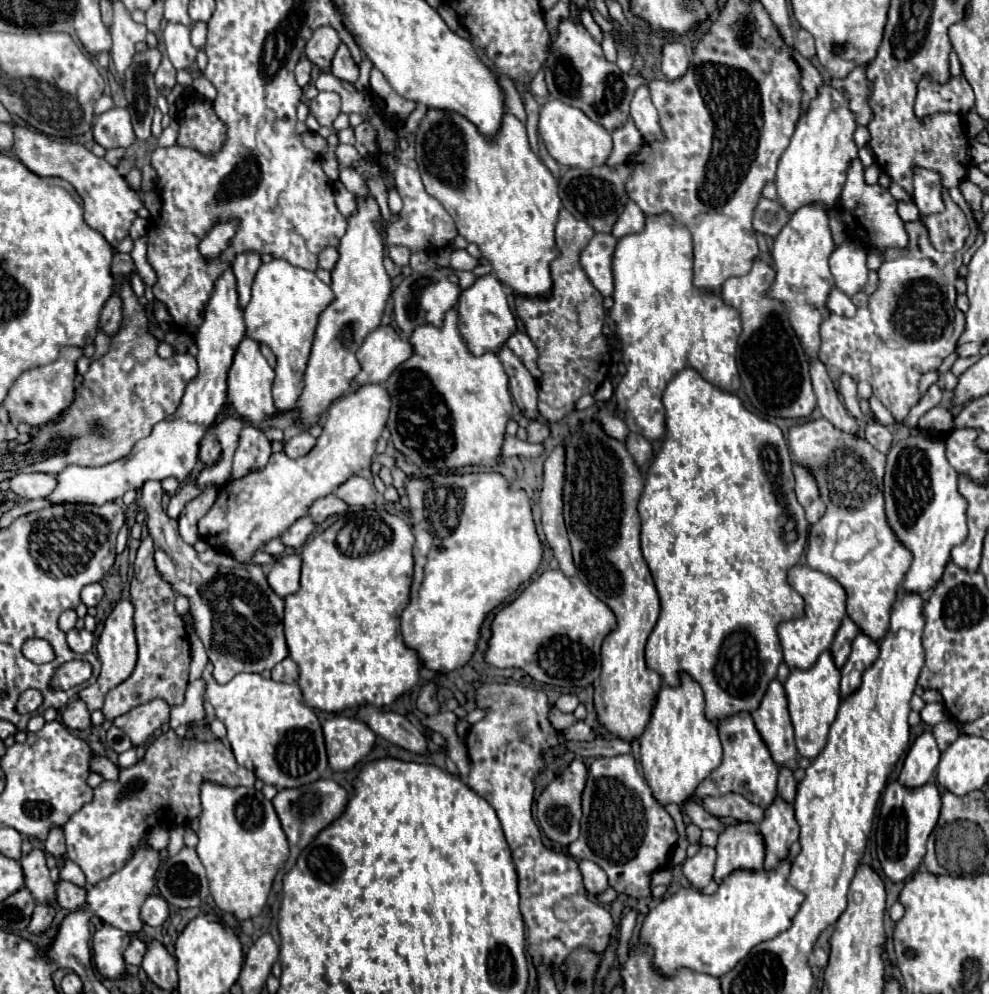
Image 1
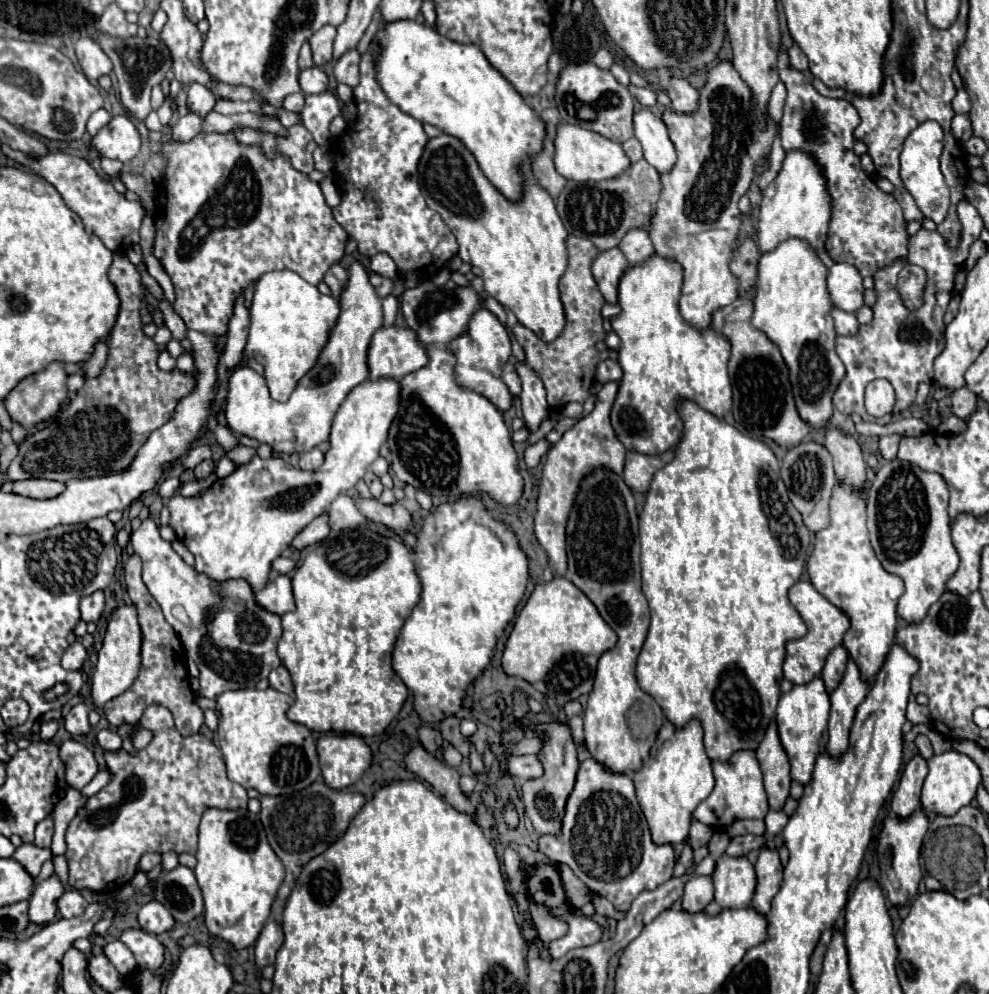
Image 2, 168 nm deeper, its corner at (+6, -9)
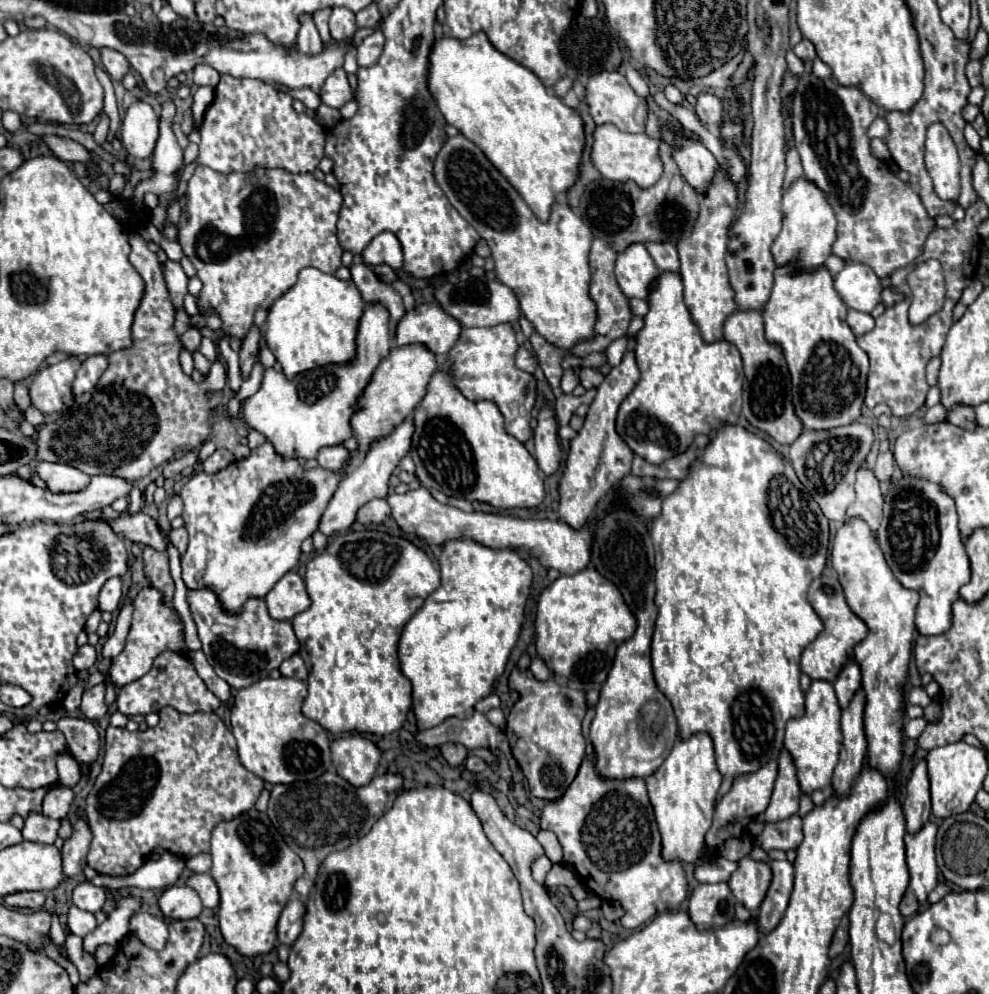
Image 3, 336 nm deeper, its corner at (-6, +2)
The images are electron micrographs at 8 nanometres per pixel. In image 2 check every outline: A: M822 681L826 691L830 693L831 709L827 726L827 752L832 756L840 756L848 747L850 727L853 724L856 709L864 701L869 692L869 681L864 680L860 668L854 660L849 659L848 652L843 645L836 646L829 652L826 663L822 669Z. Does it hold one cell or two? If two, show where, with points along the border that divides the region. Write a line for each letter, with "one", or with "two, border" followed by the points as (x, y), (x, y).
A: two, border (848, 658), (840, 681), (830, 693)

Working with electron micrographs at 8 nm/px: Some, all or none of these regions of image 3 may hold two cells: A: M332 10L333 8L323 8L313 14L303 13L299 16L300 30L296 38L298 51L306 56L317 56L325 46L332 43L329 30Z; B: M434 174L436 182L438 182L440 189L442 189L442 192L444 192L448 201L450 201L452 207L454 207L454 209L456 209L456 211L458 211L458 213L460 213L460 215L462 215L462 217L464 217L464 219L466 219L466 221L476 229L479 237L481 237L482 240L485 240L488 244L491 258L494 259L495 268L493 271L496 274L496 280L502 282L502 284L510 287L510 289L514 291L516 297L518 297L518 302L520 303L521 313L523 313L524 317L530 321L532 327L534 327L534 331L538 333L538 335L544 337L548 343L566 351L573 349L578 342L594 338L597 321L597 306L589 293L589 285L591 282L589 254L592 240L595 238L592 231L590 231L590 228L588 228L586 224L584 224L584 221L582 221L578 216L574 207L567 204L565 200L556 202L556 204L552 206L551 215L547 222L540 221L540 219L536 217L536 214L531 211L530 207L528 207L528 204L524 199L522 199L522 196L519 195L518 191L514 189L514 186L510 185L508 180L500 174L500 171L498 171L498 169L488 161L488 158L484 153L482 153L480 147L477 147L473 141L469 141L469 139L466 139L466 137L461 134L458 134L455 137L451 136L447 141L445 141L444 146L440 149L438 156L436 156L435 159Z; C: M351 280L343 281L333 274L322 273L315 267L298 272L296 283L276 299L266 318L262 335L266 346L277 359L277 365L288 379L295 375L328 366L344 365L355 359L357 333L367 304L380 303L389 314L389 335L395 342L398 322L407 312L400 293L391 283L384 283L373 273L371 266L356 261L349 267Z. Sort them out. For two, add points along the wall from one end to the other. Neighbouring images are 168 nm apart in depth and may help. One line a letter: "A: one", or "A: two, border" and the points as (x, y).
A: two, border (313, 14), (313, 22), (324, 46)
B: one
C: two, border (351, 279), (359, 292), (366, 304)

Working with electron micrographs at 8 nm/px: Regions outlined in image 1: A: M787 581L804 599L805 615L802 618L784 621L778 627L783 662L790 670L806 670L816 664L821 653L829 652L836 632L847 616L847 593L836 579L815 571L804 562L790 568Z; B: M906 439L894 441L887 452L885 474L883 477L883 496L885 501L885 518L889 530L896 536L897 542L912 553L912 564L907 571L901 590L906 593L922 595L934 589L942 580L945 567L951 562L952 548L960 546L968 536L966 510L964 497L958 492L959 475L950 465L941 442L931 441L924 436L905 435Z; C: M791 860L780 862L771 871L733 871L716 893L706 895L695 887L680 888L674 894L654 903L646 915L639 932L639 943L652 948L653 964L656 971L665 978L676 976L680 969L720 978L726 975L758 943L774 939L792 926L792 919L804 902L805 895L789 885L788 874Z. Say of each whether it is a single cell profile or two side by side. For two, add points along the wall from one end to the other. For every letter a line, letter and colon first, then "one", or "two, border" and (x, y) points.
A: one
B: one
C: one

